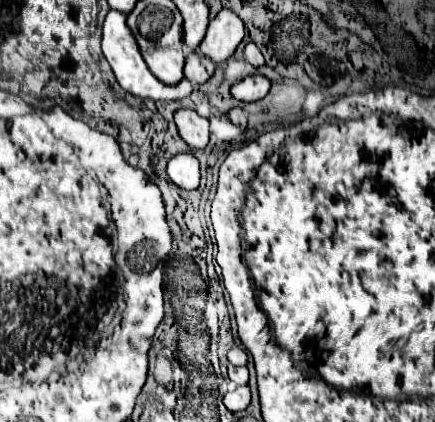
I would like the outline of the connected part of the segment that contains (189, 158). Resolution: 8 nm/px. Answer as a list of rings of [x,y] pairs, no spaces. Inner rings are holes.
[[[180,152],[180,154],[170,158],[172,182],[180,188],[194,190],[200,184],[200,166],[198,158],[192,152]]]

